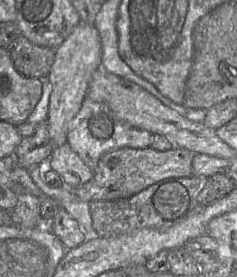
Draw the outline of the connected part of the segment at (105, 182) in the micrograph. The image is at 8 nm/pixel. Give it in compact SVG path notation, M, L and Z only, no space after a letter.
M151 147L113 150L100 157L88 182L70 189L79 199L87 202L128 198L164 179L193 176L194 155L194 152L179 147L166 151L158 151Z

